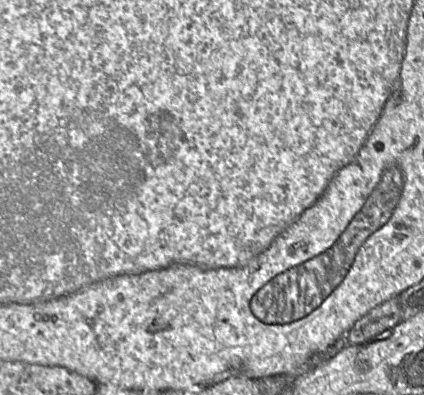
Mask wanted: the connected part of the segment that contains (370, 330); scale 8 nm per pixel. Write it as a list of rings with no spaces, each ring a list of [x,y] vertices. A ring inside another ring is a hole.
[[[393,297],[370,310],[346,333],[344,342],[363,345],[384,337],[401,322],[399,297]]]

